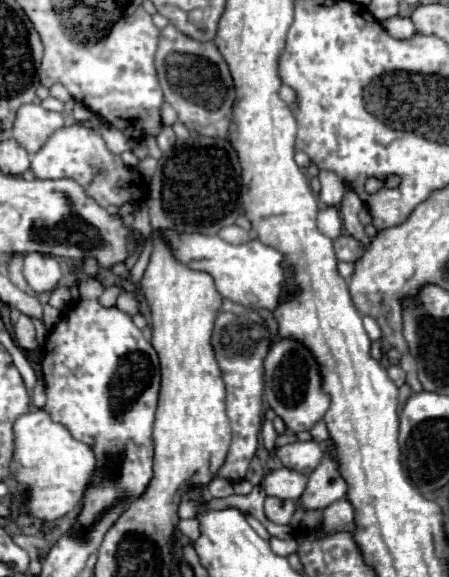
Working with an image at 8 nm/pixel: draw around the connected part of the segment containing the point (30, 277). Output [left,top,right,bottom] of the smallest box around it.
[23,254,61,294]

